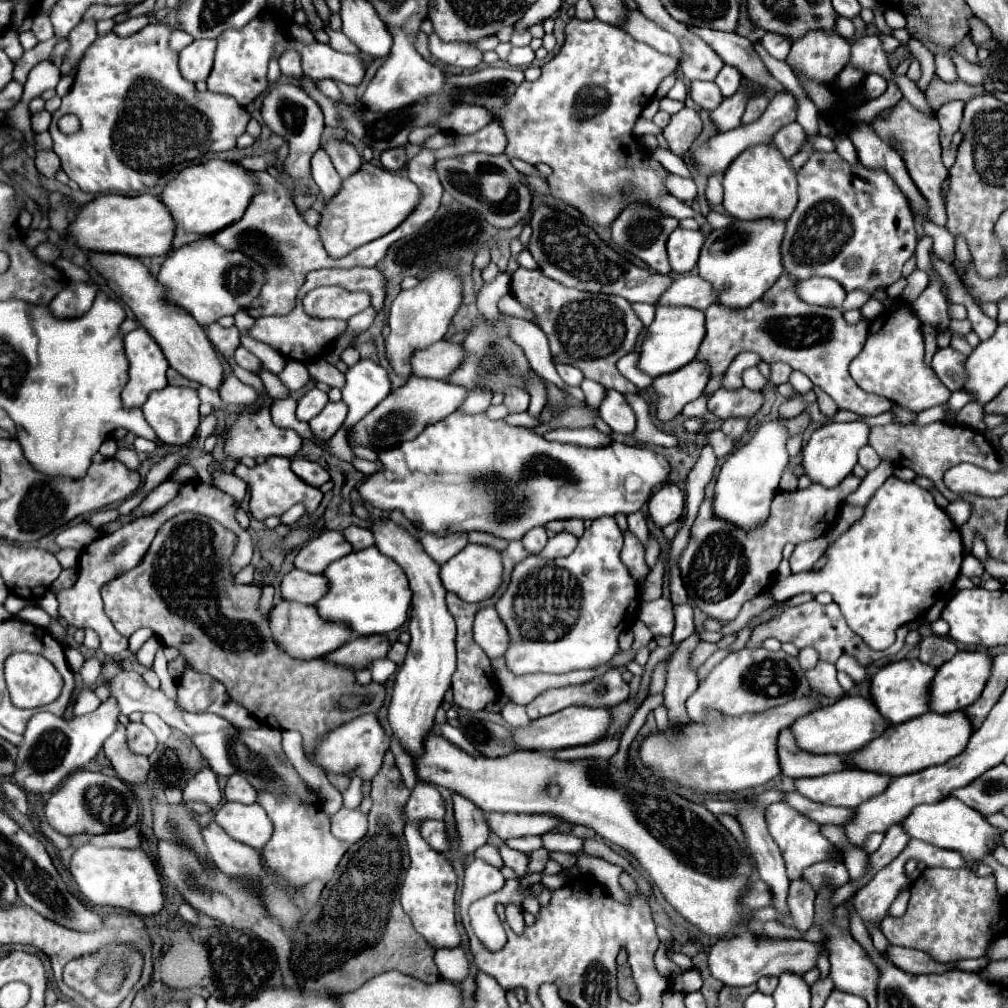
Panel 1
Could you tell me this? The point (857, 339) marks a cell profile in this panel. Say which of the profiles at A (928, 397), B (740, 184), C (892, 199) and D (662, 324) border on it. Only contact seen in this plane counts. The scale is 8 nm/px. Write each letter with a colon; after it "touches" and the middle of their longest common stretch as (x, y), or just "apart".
A: touches (856, 382)
B: apart
C: touches (789, 275)
D: touches (704, 335)

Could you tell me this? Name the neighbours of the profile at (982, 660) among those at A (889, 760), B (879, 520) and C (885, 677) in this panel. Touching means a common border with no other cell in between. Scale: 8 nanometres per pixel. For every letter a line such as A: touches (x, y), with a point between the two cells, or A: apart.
A: touches (945, 712)
B: apart
C: touches (930, 688)

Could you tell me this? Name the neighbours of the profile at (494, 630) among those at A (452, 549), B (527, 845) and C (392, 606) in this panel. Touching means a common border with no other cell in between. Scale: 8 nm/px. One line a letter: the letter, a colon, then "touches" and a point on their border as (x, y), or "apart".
A: apart
B: apart
C: apart

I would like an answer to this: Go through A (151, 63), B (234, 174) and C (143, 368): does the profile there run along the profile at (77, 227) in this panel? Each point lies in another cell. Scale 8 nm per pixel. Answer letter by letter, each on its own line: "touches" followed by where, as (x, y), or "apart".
A: touches (123, 193)
B: touches (172, 218)
C: apart

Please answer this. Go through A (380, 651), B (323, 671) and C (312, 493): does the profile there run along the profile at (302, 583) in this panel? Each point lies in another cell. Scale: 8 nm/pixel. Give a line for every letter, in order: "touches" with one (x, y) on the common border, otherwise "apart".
A: apart
B: apart
C: apart

